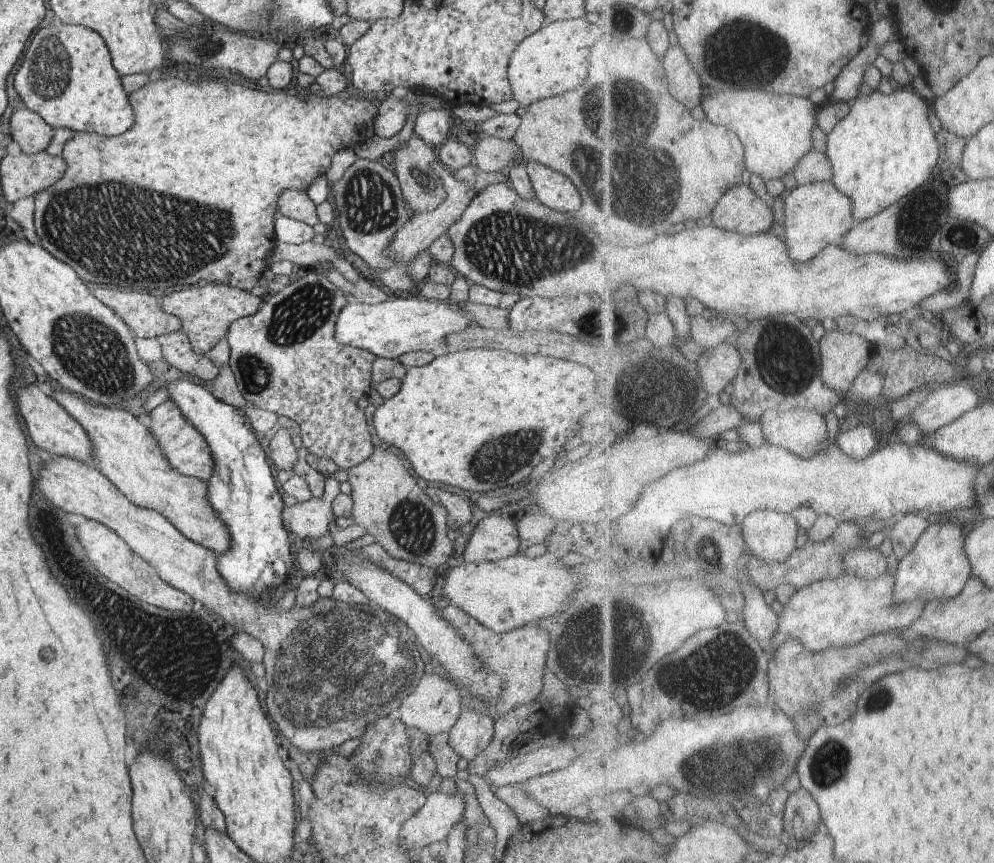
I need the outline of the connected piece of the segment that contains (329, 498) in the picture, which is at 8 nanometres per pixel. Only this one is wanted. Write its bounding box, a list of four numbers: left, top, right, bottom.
[281,479,340,544]

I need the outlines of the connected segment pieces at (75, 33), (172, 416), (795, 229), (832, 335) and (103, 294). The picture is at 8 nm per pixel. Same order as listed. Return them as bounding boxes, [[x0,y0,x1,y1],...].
[[14,24,135,137],[149,399,214,481],[780,180,858,263],[821,329,878,392],[92,286,182,338]]

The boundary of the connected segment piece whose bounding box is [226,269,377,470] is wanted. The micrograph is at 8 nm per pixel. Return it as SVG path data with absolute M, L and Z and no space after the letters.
M306 269L282 290L272 293L258 312L233 322L226 336L230 347L229 365L236 386L247 402L260 410L291 418L301 428L302 444L308 454L330 458L339 468L350 470L374 452L372 434L358 400L367 395L372 384L372 364L377 356L368 349L336 342L336 321L348 306L348 300L326 277L327 269Z

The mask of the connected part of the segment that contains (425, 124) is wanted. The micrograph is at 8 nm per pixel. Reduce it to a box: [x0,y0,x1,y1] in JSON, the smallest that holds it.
[413,109,452,146]

